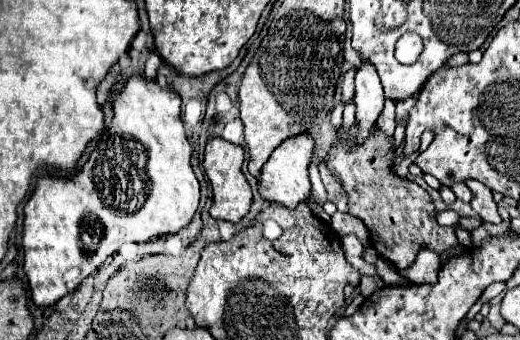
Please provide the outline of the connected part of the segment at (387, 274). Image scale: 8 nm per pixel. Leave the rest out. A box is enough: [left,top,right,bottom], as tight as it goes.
[375,257,411,285]

